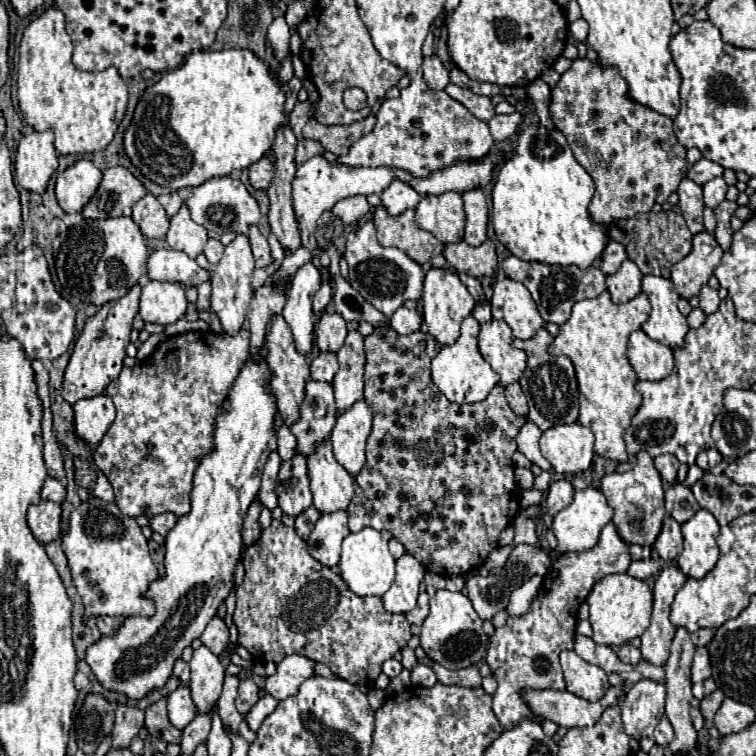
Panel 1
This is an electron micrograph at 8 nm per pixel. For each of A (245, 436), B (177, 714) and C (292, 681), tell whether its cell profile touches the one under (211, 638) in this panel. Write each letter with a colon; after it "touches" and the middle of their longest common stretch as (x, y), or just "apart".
A: touches (206, 625)
B: apart
C: apart

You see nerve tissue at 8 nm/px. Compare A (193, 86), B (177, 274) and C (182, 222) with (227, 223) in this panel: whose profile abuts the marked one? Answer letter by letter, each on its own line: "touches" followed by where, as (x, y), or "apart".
A: touches (209, 179)
B: apart
C: touches (193, 219)

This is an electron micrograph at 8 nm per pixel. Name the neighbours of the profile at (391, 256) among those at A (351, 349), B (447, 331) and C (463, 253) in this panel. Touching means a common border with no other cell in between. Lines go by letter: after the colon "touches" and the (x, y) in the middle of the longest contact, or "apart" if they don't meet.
A: apart
B: touches (422, 285)
C: apart

